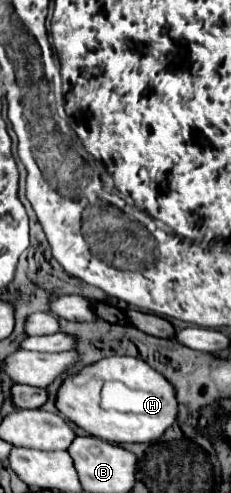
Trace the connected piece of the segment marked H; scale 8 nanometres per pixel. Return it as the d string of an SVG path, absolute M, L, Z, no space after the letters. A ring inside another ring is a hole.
M107 357L99 363L81 369L77 375L69 375L57 395L57 407L59 411L71 419L75 425L83 427L89 435L105 439L109 443L147 443L155 441L155 437L161 437L175 421L177 421L177 397L175 387L171 381L167 381L159 371L151 369L145 361L135 357ZM107 381L121 381L132 389L132 409L103 409L101 407L101 389Z

